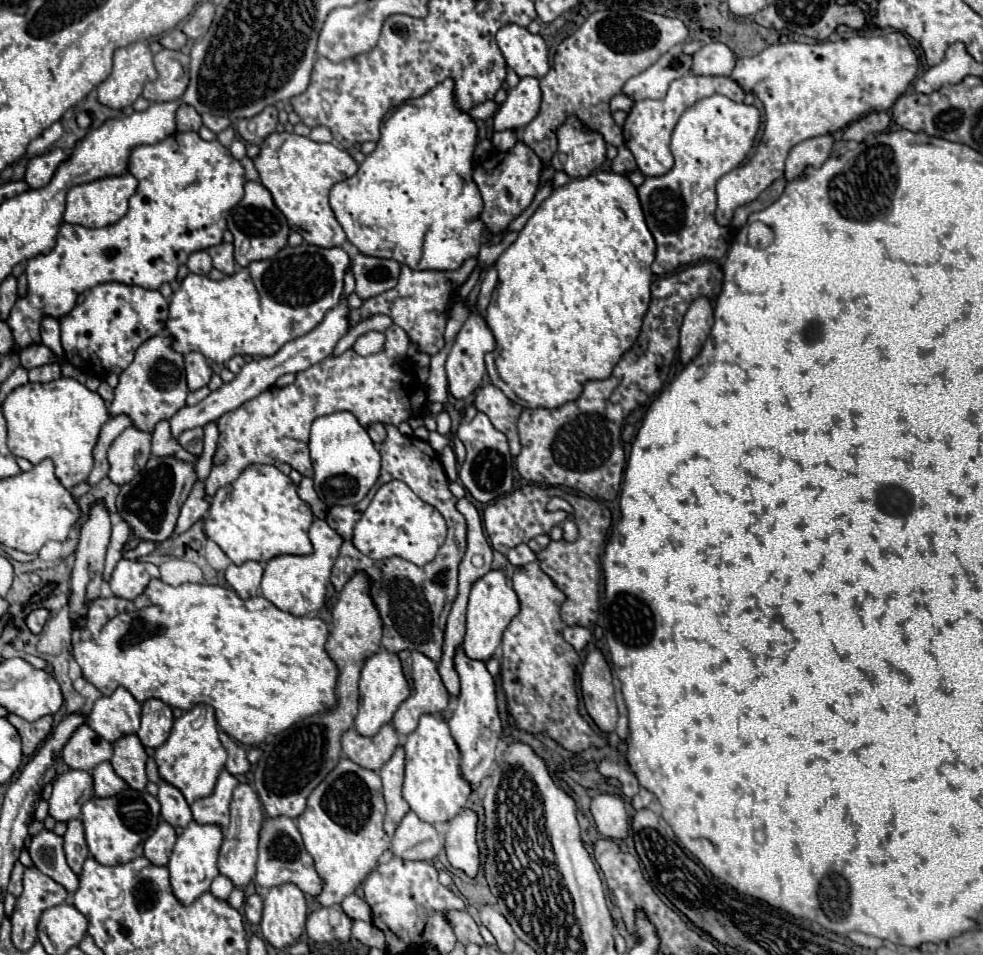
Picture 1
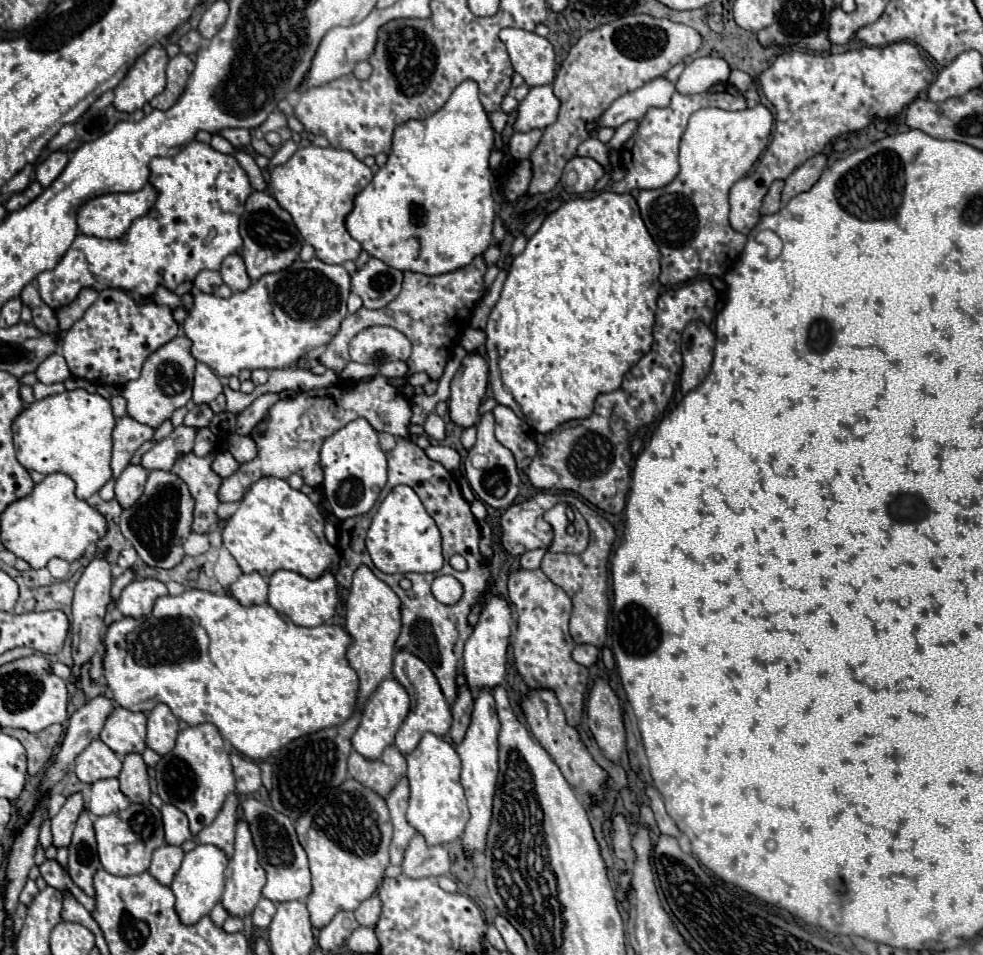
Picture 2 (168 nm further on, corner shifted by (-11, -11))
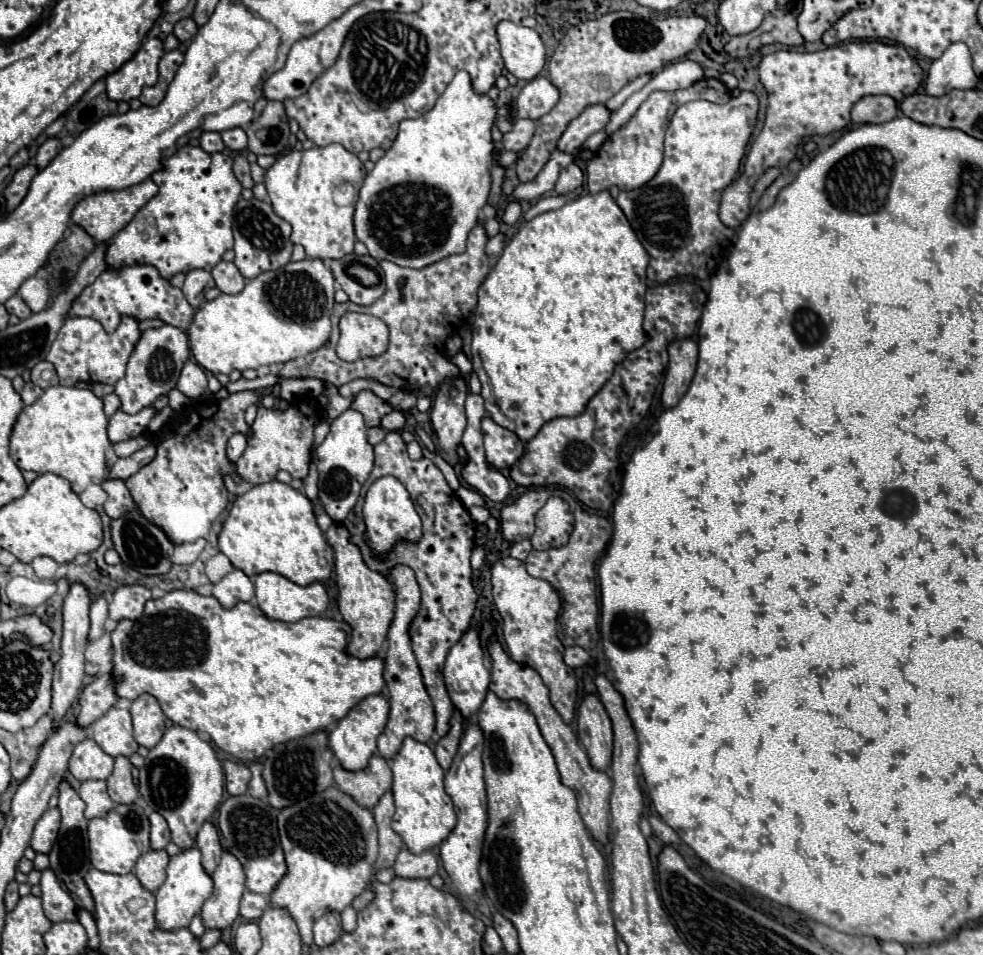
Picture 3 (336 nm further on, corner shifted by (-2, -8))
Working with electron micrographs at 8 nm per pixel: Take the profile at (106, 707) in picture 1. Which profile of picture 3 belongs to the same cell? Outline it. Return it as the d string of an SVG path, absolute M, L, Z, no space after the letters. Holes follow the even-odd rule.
M112 707L104 717L90 725L90 737L94 737L94 741L110 757L130 757L138 749L138 743L132 735L132 717L128 709Z

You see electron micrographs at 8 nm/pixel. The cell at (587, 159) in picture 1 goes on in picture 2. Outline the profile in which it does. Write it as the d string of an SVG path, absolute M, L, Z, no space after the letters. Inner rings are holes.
M577 156L567 162L567 170L573 170L577 174L577 182L573 186L569 186L569 192L573 190L575 194L591 192L595 182L605 174L603 166L597 164L595 160L591 160L591 158L577 158Z

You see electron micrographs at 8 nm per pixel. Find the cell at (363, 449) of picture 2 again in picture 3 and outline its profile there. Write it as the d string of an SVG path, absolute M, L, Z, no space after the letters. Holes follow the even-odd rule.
M348 409L338 419L332 421L330 433L316 447L316 465L318 465L318 475L320 475L318 477L320 501L326 513L336 523L340 523L356 505L360 489L374 467L374 447L368 443L368 429L364 425L364 417L358 411Z

